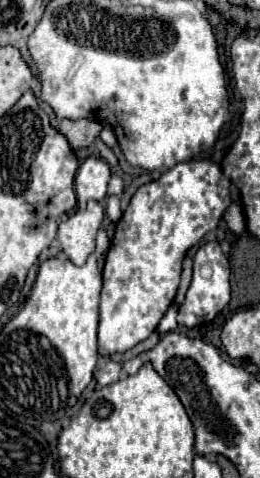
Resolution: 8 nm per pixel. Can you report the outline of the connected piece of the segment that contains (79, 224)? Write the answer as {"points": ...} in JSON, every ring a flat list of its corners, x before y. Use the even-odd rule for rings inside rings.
{"points":[[89,201,85,211,73,213,67,221,59,225,57,239,63,253,75,265,83,265,87,257,95,251,95,237,101,227,103,215,103,207,97,201]]}

